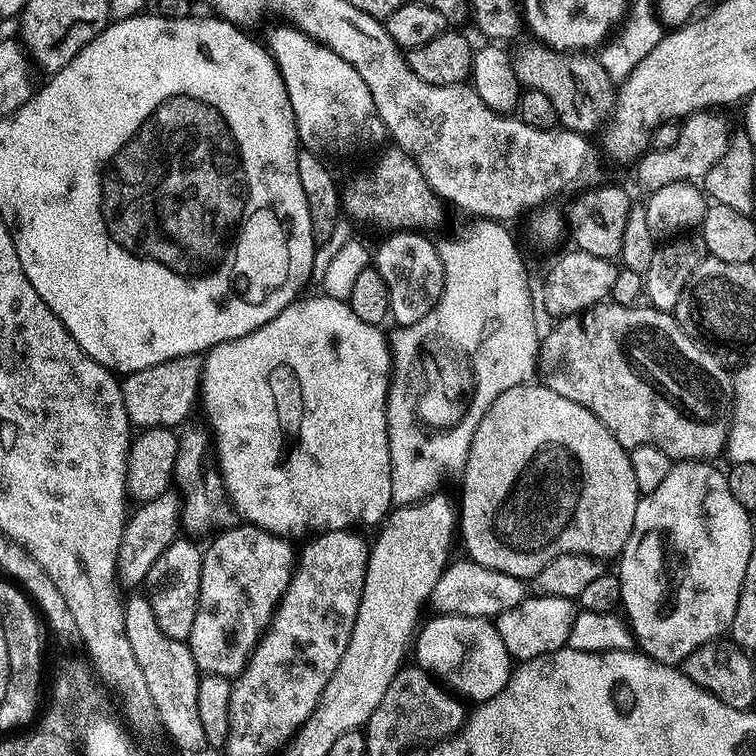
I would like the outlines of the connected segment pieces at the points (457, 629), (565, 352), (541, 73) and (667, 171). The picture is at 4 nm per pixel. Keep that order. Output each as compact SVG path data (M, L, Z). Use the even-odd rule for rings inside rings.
M436 614L431 618L433 620L425 628L423 625L415 633L415 663L444 688L465 701L483 702L502 691L508 679L512 677L514 661L506 650L495 623L483 616Z
M605 302L557 320L560 321L553 326L552 333L540 341L538 376L547 388L593 412L616 441L629 450L639 444L653 444L676 462L712 462L719 452L721 455L725 451L728 428L732 425L733 377L730 372L728 376L699 339L682 330L671 311Z
M543 42L531 43L522 45L514 52L516 73L521 85L525 89L546 94L554 104L559 123L567 131L591 134L596 127L599 129L611 117L617 93L599 59L584 50L561 50Z
M705 110L693 114L680 124L678 142L666 150L649 150L635 161L636 180L651 194L662 190L662 186L670 186L670 182L699 181L710 169L720 161L726 152L730 139L730 127L715 111Z

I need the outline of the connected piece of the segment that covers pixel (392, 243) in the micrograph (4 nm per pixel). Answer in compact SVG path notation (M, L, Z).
M416 230L391 233L377 254L374 266L382 274L387 289L390 290L391 319L399 327L413 325L436 308L445 286L444 259L437 243L426 238L425 233Z

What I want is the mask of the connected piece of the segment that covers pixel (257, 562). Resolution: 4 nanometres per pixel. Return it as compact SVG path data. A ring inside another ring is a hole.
M240 522L237 528L226 528L211 541L213 544L208 549L203 549L204 561L200 575L198 606L194 614L194 626L186 643L201 673L209 672L235 678L248 665L252 651L260 643L264 629L276 613L276 607L280 605L280 599L284 597L288 583L292 581L294 548L292 552L291 546L288 545L291 543L285 537L275 536L273 532L256 528L247 522Z

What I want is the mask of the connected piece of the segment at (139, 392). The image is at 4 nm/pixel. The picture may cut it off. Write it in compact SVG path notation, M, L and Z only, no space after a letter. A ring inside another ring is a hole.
M179 356L146 370L129 372L123 377L120 389L126 406L126 414L137 429L175 429L195 409L200 392L200 376L204 372L204 356Z

